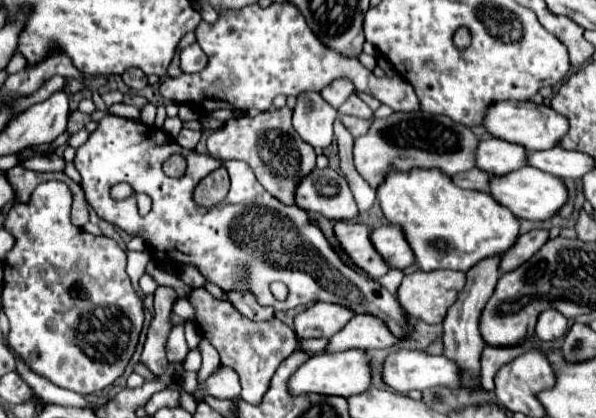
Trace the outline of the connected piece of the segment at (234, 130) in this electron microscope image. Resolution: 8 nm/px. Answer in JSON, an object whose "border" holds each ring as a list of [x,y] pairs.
{"border":[[[267,110],[257,116],[239,116],[225,122],[221,130],[215,130],[207,138],[207,152],[217,160],[243,160],[247,162],[261,186],[281,200],[287,206],[295,202],[295,188],[297,184],[315,170],[315,150],[297,136],[295,128],[291,126],[291,110]]]}

